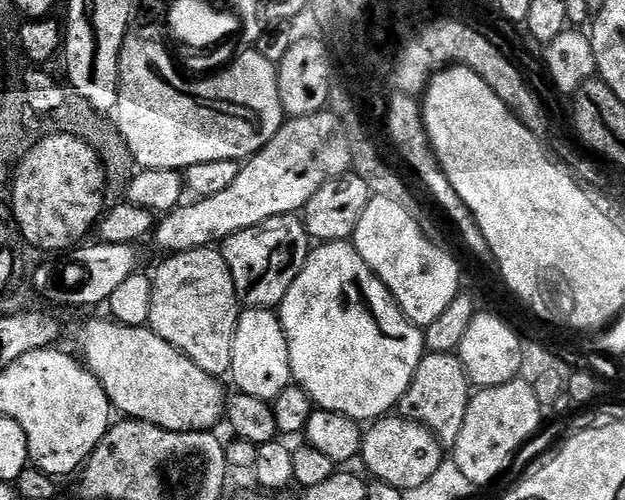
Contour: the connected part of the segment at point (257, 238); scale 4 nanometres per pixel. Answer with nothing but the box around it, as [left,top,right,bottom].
[220,214,312,309]

